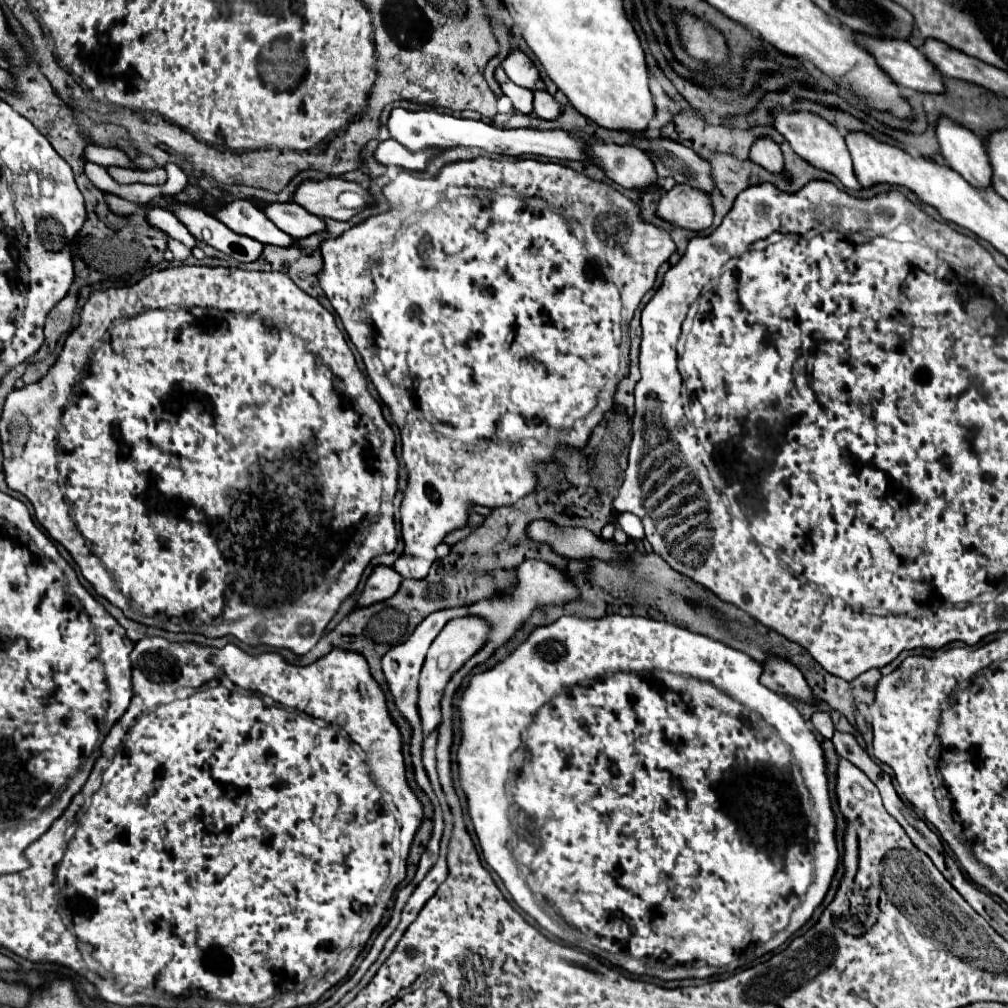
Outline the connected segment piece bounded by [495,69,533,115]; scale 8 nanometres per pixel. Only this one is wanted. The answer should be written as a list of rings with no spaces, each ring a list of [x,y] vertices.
[[[497,69],[495,77],[497,77],[503,93],[511,99],[513,107],[515,107],[519,113],[525,113],[525,115],[529,113],[529,115],[531,115],[531,113],[533,113],[533,93],[531,93],[529,89],[519,89],[519,85],[515,85],[515,83],[503,73],[503,69]]]

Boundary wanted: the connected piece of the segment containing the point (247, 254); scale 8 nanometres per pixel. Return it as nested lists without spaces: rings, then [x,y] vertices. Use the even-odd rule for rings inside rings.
[[[173,205],[171,213],[193,233],[195,239],[205,241],[207,245],[219,249],[221,253],[227,253],[239,263],[257,261],[263,253],[263,245],[259,245],[259,241],[239,237],[235,231],[227,229],[219,219],[207,215],[201,209],[189,205]]]

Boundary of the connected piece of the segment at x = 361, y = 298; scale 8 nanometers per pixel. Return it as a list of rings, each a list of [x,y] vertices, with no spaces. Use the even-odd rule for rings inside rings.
[[[478,157],[470,161],[459,161],[455,163],[447,164],[447,167],[442,167],[439,175],[437,177],[433,177],[431,179],[421,179],[421,177],[413,177],[413,173],[407,173],[407,171],[400,171],[399,175],[393,180],[391,185],[387,185],[385,187],[385,197],[389,199],[389,203],[391,203],[391,211],[389,213],[383,213],[383,215],[377,215],[377,217],[371,217],[371,219],[367,219],[365,223],[361,223],[361,225],[357,225],[357,227],[353,227],[353,229],[349,229],[347,233],[343,233],[341,237],[337,237],[337,239],[327,239],[327,241],[323,241],[323,245],[321,245],[321,253],[323,253],[323,261],[325,261],[325,269],[323,269],[323,273],[321,273],[321,289],[325,291],[325,295],[327,295],[327,299],[331,301],[331,305],[333,305],[333,309],[335,309],[335,313],[339,315],[339,319],[343,321],[343,325],[345,325],[345,329],[347,329],[347,333],[349,333],[349,339],[355,347],[357,347],[357,351],[359,351],[359,355],[361,355],[361,359],[363,359],[363,363],[365,363],[365,367],[367,367],[367,375],[369,375],[369,379],[371,379],[371,383],[375,385],[375,389],[379,391],[379,395],[381,395],[381,399],[383,399],[383,403],[389,407],[389,411],[393,413],[393,421],[395,421],[395,425],[399,427],[399,431],[401,431],[401,441],[403,441],[403,461],[405,461],[405,467],[407,467],[407,475],[409,475],[409,481],[407,481],[407,491],[405,491],[405,501],[403,501],[403,507],[401,507],[401,517],[403,517],[403,521],[401,521],[401,527],[403,527],[403,543],[405,543],[405,549],[403,549],[403,555],[395,561],[395,565],[393,565],[393,569],[403,577],[403,579],[423,579],[423,577],[427,577],[427,573],[429,573],[429,569],[431,569],[431,565],[435,563],[435,559],[437,559],[437,555],[435,555],[435,547],[443,541],[443,537],[449,533],[449,531],[453,531],[453,529],[459,529],[459,527],[465,527],[465,523],[467,523],[467,513],[471,513],[473,511],[473,505],[483,505],[483,507],[503,507],[503,505],[513,505],[517,499],[521,499],[521,497],[525,497],[527,493],[531,493],[531,489],[535,489],[535,473],[533,473],[533,467],[535,465],[541,465],[541,463],[547,463],[549,459],[551,459],[551,455],[555,453],[555,449],[561,445],[561,443],[569,443],[571,447],[585,447],[587,445],[587,441],[589,441],[589,435],[591,435],[591,429],[603,419],[603,415],[607,413],[607,411],[611,411],[613,409],[613,393],[615,393],[615,387],[617,387],[617,381],[619,381],[619,369],[623,369],[623,365],[629,365],[629,359],[627,359],[627,355],[629,355],[629,335],[625,333],[625,329],[623,329],[623,325],[627,327],[629,325],[629,321],[631,321],[631,317],[633,317],[633,311],[635,309],[631,309],[631,307],[637,307],[639,305],[639,301],[641,301],[641,297],[639,295],[645,295],[647,293],[647,289],[651,289],[653,287],[653,283],[655,283],[655,277],[657,277],[657,269],[669,259],[669,255],[675,251],[675,243],[673,243],[673,239],[669,237],[669,233],[665,231],[665,229],[661,229],[661,227],[653,227],[653,225],[649,225],[649,223],[645,223],[645,221],[641,221],[641,217],[639,217],[639,213],[637,213],[637,205],[635,203],[631,203],[629,199],[625,199],[623,195],[619,195],[615,189],[611,189],[611,185],[605,185],[605,183],[599,183],[599,181],[593,181],[593,179],[589,179],[589,177],[585,177],[583,173],[577,173],[577,171],[573,171],[573,169],[569,169],[569,167],[563,167],[563,165],[557,165],[557,163],[537,163],[537,161],[503,161],[503,159],[491,159],[487,157]],[[503,183],[509,187],[509,190],[505,190],[502,188]],[[489,191],[493,191],[492,196],[484,196],[484,194]],[[565,219],[573,219],[573,221],[577,221],[583,229],[587,229],[587,225],[592,226],[593,229],[587,229],[587,231],[595,231],[596,227],[599,227],[599,235],[603,235],[603,245],[605,245],[605,253],[603,253],[603,261],[601,259],[597,259],[599,263],[601,263],[601,267],[603,267],[603,271],[605,273],[601,273],[601,267],[591,259],[591,255],[589,255],[589,251],[585,249],[585,241],[581,241],[581,239],[577,239],[577,237],[573,237],[571,235],[571,231],[569,231],[569,227],[567,227],[567,223],[565,223]],[[603,275],[605,275],[605,279],[609,281],[611,279],[611,283],[615,283],[619,289],[625,289],[627,291],[627,305],[623,307],[623,303],[621,303],[621,295],[619,295],[619,291],[617,291],[617,287],[615,285],[611,285],[611,283],[607,283],[605,279],[603,279]],[[525,439],[535,439],[535,445],[530,445],[528,448],[517,448],[523,447],[523,445],[518,445],[517,443],[521,443],[521,441],[525,441]]]

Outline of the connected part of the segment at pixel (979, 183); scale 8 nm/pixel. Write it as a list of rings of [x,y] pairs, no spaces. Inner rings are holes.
[[[943,117],[937,123],[937,139],[941,145],[941,155],[953,171],[977,189],[991,187],[993,167],[985,145],[977,135]]]

